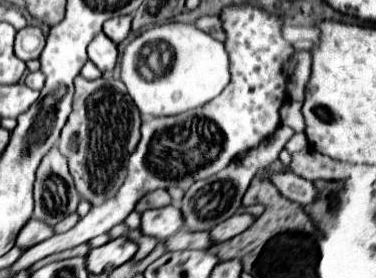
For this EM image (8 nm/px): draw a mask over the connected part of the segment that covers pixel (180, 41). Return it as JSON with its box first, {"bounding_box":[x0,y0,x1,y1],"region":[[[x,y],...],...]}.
{"bounding_box":[121,23,229,117],"region":[[[165,23],[153,29],[147,29],[123,51],[121,57],[121,81],[127,85],[127,91],[133,99],[133,103],[139,107],[141,115],[153,115],[153,117],[169,117],[177,113],[185,113],[191,109],[197,109],[205,103],[209,103],[213,97],[217,97],[225,85],[229,83],[229,57],[217,39],[203,33],[195,25],[189,23]]]}

